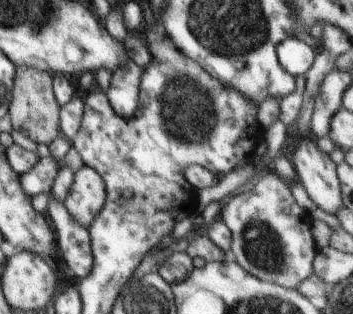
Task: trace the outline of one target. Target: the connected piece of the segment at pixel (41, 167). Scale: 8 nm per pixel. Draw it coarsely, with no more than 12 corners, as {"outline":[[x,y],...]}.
{"outline":[[41,157],[30,172],[20,175],[27,195],[51,192],[58,160]]}

